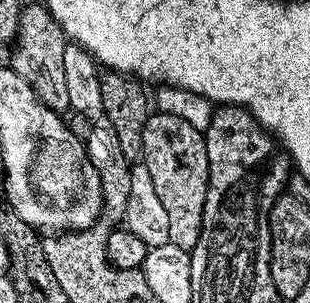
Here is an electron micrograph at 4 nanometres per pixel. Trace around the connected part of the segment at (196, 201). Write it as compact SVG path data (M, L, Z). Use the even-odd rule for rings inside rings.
M152 112L143 128L141 163L153 175L153 187L169 214L169 242L188 251L197 247L203 226L205 195L209 183L207 142L200 130L177 115Z

